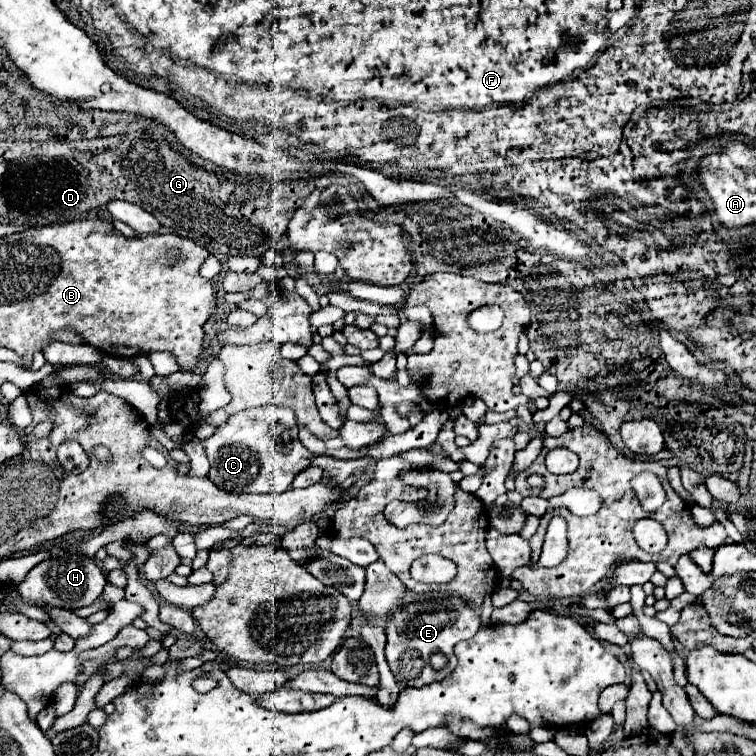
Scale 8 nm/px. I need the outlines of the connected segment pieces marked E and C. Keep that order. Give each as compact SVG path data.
M459 597L425 599L403 607L387 619L387 647L385 657L395 679L407 687L423 687L427 683L445 679L455 669L453 647L457 641L471 639L481 627L479 611L469 607Z
M277 405L253 407L231 415L227 423L219 425L215 433L203 441L203 447L211 463L207 477L229 493L283 493L289 489L293 477L315 457L297 439L291 409Z

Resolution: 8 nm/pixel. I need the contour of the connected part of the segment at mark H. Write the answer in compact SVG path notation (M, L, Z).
M65 553L61 557L53 557L47 561L41 561L35 569L27 573L23 583L17 585L19 597L23 603L31 603L41 607L43 603L49 607L59 609L79 609L91 605L107 585L107 578L103 570L99 568L93 559L77 555L77 553Z

